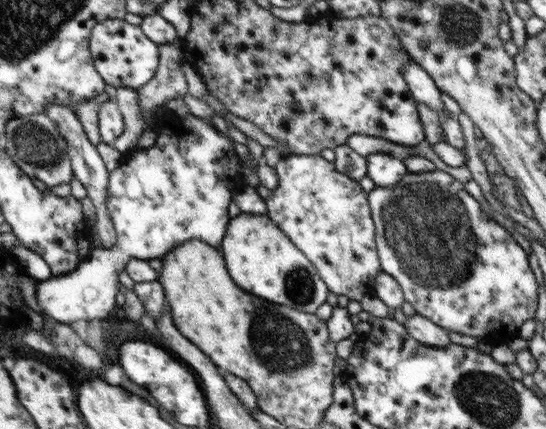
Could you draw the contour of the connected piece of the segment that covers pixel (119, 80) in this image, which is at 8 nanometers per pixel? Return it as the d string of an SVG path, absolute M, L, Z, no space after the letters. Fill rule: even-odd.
M106 19L94 25L90 50L95 69L107 85L114 88L128 87L137 90L154 76L158 68L158 45L143 33L140 25L132 25L124 19Z

